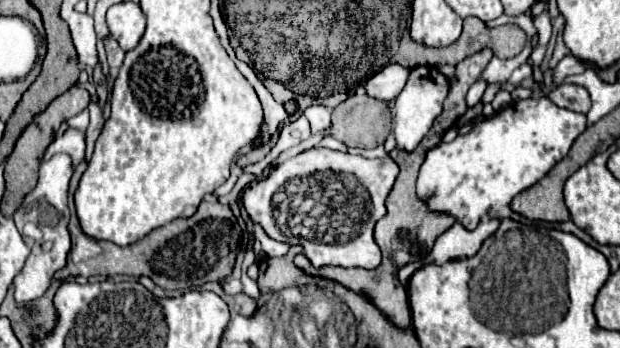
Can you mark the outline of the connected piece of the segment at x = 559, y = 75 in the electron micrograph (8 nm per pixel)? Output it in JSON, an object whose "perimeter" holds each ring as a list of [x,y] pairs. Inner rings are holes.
{"perimeter":[[[567,55],[567,57],[553,69],[553,89],[559,87],[567,75],[583,73],[583,71],[585,71],[585,65],[583,65],[579,59],[575,59],[573,55]]]}

